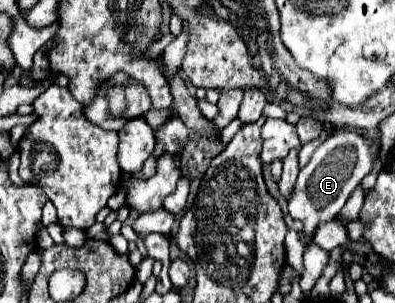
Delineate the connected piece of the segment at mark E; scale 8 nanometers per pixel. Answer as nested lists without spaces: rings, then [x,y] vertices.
[[[339,129],[317,147],[309,163],[299,171],[295,191],[289,199],[289,215],[303,223],[301,233],[313,237],[319,223],[333,221],[343,209],[349,195],[359,187],[363,177],[373,171],[373,161],[379,155],[379,145],[361,133]]]

